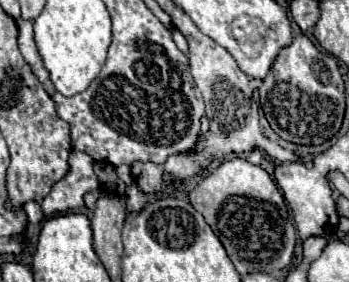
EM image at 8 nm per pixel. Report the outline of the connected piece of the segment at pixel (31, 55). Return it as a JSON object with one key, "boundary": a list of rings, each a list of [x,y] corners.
{"boundary":[[[16,19],[16,25],[18,25],[18,47],[20,47],[20,53],[22,57],[26,59],[26,63],[30,65],[32,73],[38,77],[38,81],[44,85],[46,93],[50,97],[54,97],[56,89],[48,77],[48,71],[44,69],[42,65],[42,59],[38,55],[38,49],[36,49],[36,43],[34,43],[34,37],[32,37],[32,21],[30,19]]]}

